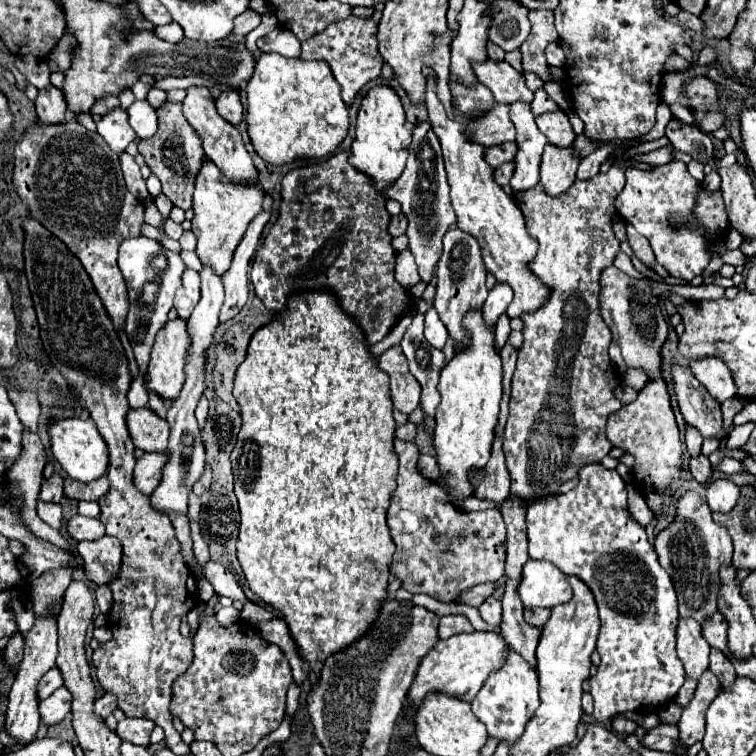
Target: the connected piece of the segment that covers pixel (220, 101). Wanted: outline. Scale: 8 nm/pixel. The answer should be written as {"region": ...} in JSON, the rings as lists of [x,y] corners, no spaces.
{"region":[[[222,92],[216,98],[216,110],[224,120],[228,120],[234,126],[238,126],[244,118],[244,108],[242,108],[238,92]]]}

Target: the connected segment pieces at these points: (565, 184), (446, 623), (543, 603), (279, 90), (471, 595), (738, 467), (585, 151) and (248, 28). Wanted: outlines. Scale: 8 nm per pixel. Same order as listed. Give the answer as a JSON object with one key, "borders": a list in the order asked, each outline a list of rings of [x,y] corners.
{"borders":[[[[548,144],[542,154],[540,166],[540,182],[544,184],[550,196],[558,196],[566,192],[576,180],[576,170],[580,164],[580,156],[576,156],[576,148],[556,148]]],[[[452,614],[452,616],[442,616],[440,618],[440,624],[438,624],[438,636],[444,640],[444,638],[450,638],[454,634],[460,634],[460,632],[472,632],[472,624],[466,616],[462,614]]],[[[528,560],[524,564],[518,592],[526,608],[554,608],[572,598],[566,574],[552,562],[542,560]]],[[[262,54],[246,86],[248,134],[256,154],[282,166],[298,158],[330,156],[348,134],[348,108],[326,62],[304,62],[280,54]]],[[[492,582],[492,584],[478,584],[478,586],[474,586],[472,590],[468,590],[468,592],[464,592],[462,594],[462,602],[464,604],[470,604],[470,606],[480,606],[488,596],[492,596],[494,594],[494,590],[496,590],[496,584]]],[[[725,457],[717,467],[715,467],[713,470],[720,471],[722,473],[731,475],[734,473],[741,473],[744,471],[744,465],[741,461]]],[[[580,134],[580,136],[576,136],[576,140],[574,140],[574,146],[582,152],[582,156],[588,156],[588,154],[592,154],[598,146],[596,144],[592,144],[584,134]]],[[[246,8],[240,16],[236,16],[234,20],[234,34],[246,36],[250,34],[256,26],[260,24],[260,14],[256,14],[252,8]]]]}

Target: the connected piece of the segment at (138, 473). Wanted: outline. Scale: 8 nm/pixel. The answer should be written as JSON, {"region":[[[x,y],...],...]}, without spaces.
{"region":[[[144,454],[134,468],[134,486],[140,488],[142,494],[150,496],[156,490],[156,484],[160,484],[164,460],[168,454]]]}

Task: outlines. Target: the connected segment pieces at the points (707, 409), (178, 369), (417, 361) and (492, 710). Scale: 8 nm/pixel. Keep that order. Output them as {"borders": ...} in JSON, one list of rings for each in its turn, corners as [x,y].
{"borders":[[[[672,366],[672,384],[678,398],[680,412],[686,422],[696,426],[704,438],[726,438],[722,428],[720,404],[708,394],[708,390],[692,376],[690,368]]],[[[174,318],[158,332],[152,360],[146,372],[146,386],[162,400],[174,402],[184,384],[184,358],[190,346],[186,320]]],[[[416,314],[412,318],[412,324],[406,328],[400,346],[404,350],[404,356],[408,358],[410,372],[422,386],[422,410],[426,416],[434,416],[434,410],[440,402],[436,386],[444,354],[442,350],[436,350],[426,342],[422,330],[424,330],[424,316]]],[[[508,650],[502,668],[488,676],[488,680],[472,700],[472,712],[486,724],[488,734],[506,742],[516,742],[520,738],[526,722],[532,718],[538,706],[538,674],[524,658],[518,656],[518,652],[512,650]]]]}

